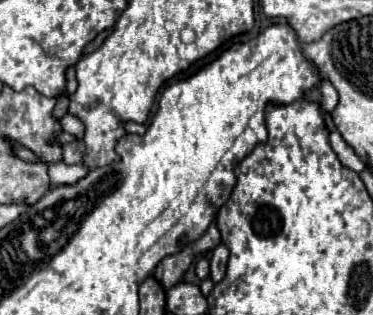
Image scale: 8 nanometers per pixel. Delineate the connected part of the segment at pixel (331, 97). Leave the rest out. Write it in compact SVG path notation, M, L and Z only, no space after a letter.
M324 78L324 80L320 80L318 88L320 88L320 92L322 92L322 108L324 108L326 112L332 112L334 106L336 106L336 102L338 102L338 94L336 94L334 86Z

